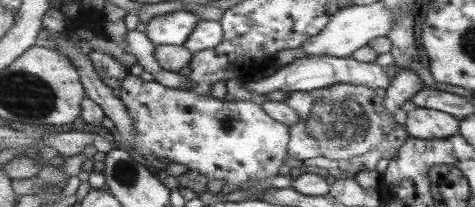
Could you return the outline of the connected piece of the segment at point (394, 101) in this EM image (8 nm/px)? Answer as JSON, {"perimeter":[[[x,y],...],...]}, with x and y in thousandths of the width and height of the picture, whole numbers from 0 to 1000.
{"perimeter":[[[842,333],[834,372],[827,377],[825,411],[813,440],[811,502],[823,546],[823,570],[848,580],[842,507],[872,469],[897,401],[888,391],[888,367],[872,338]]]}

